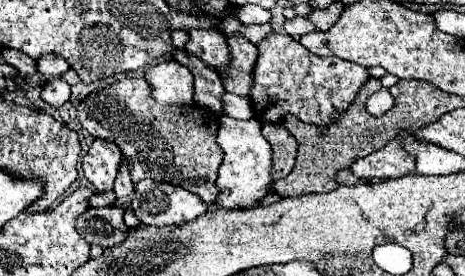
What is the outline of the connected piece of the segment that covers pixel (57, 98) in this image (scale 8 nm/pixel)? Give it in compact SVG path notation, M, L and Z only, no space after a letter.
M54 78L48 82L42 90L42 100L54 108L64 106L70 100L70 84L64 82L62 78Z

